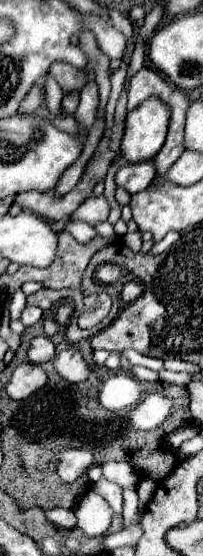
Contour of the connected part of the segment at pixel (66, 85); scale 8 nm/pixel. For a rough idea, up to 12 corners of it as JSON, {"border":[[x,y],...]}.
{"border":[[55,62],[49,73],[65,93],[81,91],[85,71]]}

